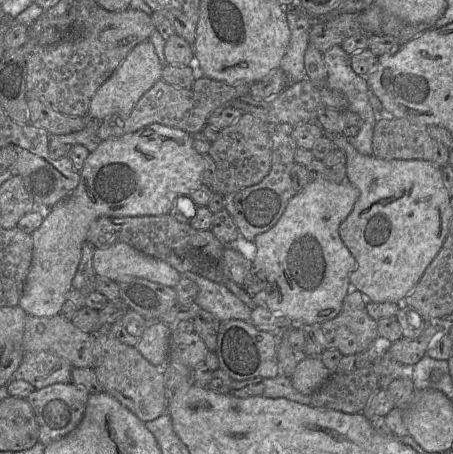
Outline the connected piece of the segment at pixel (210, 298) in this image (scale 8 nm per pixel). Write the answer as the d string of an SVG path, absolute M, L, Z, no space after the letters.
M190 271L182 276L192 280L199 287L195 303L213 314L220 322L232 319L250 321L252 308L236 297L225 285Z

